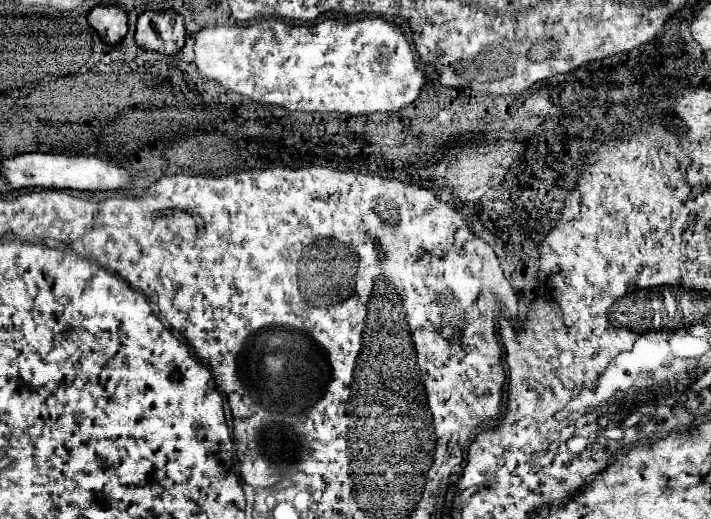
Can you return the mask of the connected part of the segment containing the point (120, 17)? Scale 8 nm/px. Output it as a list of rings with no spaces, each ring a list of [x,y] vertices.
[[[115,4],[93,8],[87,20],[89,26],[99,34],[99,38],[109,46],[119,44],[127,34],[127,16]]]

